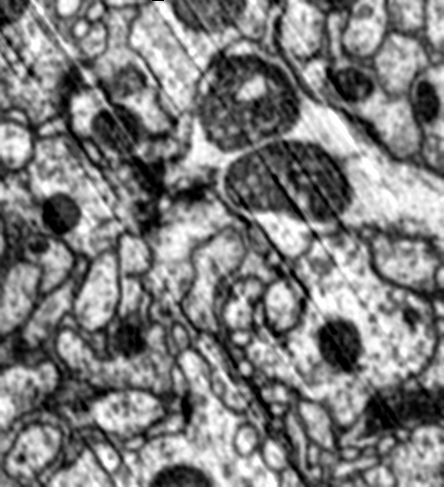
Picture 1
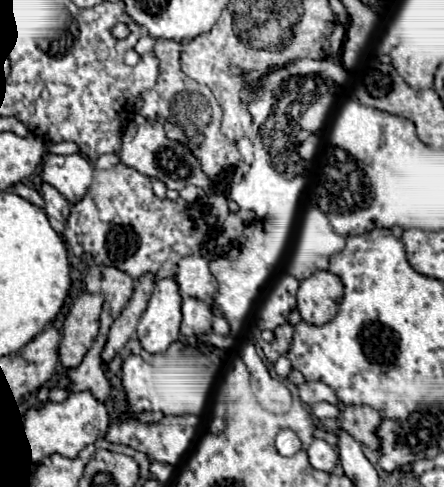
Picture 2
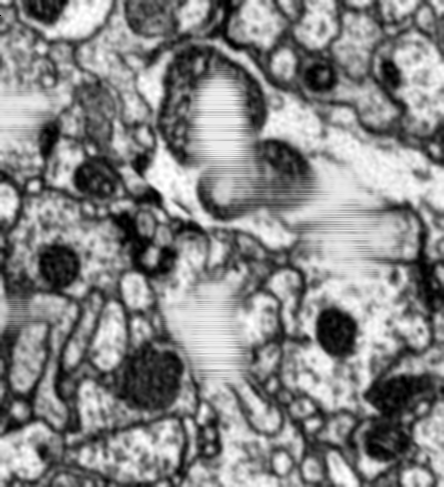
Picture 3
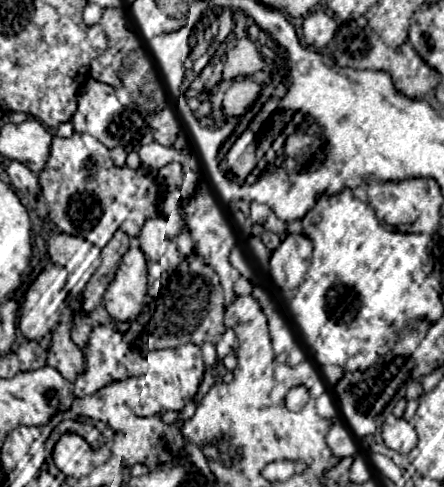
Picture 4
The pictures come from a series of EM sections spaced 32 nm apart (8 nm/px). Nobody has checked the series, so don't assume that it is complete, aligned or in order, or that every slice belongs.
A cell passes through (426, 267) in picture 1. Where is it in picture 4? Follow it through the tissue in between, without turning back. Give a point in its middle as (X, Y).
(413, 206)

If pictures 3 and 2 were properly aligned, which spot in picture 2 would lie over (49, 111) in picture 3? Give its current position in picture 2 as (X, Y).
(128, 89)

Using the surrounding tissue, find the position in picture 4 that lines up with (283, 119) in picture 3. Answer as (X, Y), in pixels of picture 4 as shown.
(310, 86)

